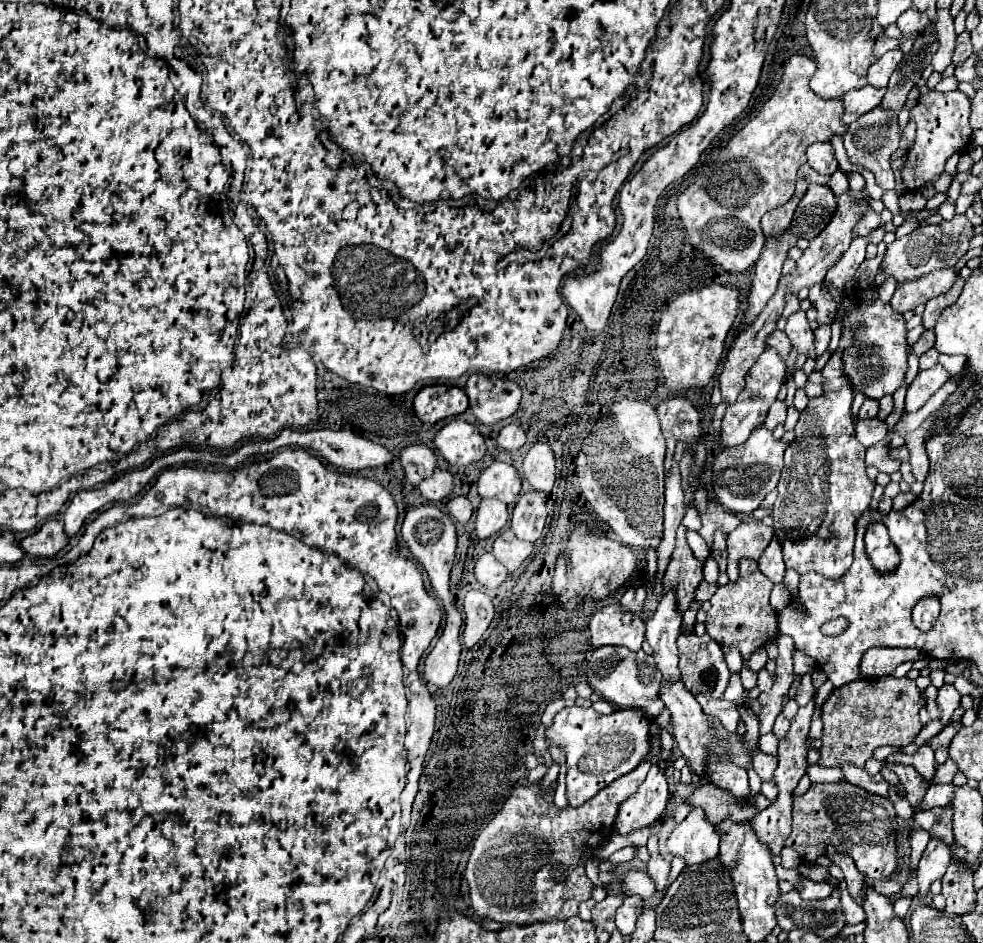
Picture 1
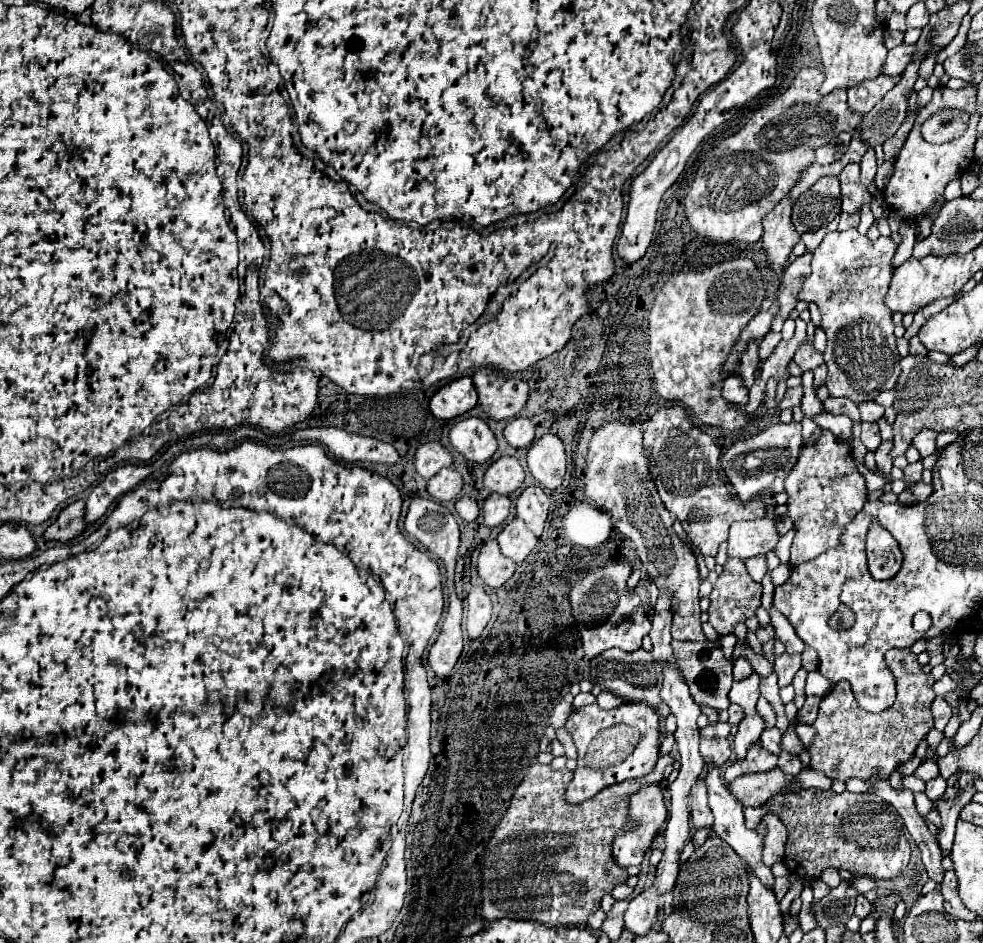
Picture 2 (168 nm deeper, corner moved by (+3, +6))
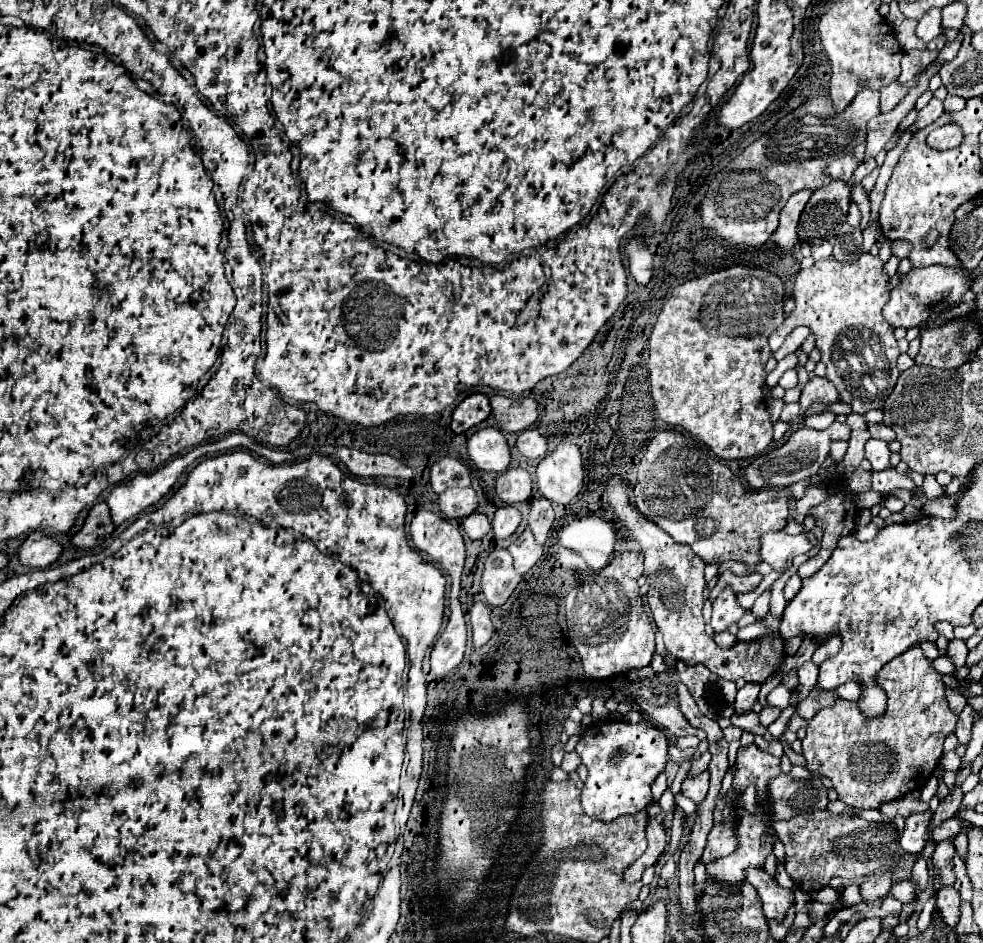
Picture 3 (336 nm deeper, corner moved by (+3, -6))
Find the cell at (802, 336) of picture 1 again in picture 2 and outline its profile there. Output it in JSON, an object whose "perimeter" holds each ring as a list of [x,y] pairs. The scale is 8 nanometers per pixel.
{"perimeter":[[[804,340],[804,342],[798,346],[798,350],[796,350],[794,362],[796,362],[802,370],[812,370],[812,368],[820,366],[824,360],[822,360],[822,354],[820,354],[808,340]]]}

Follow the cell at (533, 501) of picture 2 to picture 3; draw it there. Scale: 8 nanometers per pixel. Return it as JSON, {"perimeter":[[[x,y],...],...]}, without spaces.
{"perimeter":[[[534,498],[530,518],[528,518],[528,526],[534,532],[534,538],[538,544],[546,542],[546,536],[552,528],[552,522],[554,522],[552,504],[546,498]]]}

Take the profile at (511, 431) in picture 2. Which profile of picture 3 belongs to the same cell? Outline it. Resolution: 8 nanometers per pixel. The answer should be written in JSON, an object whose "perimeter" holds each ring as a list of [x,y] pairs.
{"perimeter":[[[524,430],[518,436],[516,448],[526,456],[526,458],[544,458],[548,452],[548,444],[546,438],[540,436],[540,432],[536,430]]]}

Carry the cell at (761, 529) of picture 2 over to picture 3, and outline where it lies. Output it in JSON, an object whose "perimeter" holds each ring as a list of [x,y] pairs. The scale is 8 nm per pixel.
{"perimeter":[[[768,532],[760,538],[760,544],[762,560],[768,562],[774,570],[782,570],[788,558],[796,554],[808,554],[814,548],[808,534],[790,536],[786,532]]]}

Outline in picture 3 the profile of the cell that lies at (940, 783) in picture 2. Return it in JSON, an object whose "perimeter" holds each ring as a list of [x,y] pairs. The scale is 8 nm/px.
{"perimeter":[[[930,810],[924,812],[924,814],[912,814],[906,820],[906,828],[904,828],[904,834],[902,834],[902,840],[900,840],[900,846],[904,848],[906,854],[916,856],[930,842],[930,832],[926,828],[928,816],[930,816]]]}

